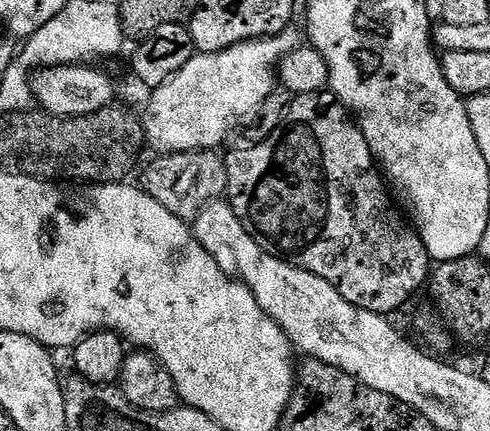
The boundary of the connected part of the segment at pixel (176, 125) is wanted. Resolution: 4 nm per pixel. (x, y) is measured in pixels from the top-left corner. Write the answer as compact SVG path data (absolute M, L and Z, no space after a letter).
M252 41L238 43L220 51L200 51L161 86L150 92L151 104L145 115L145 139L148 144L160 147L160 152L205 151L215 149L235 130L242 128L255 118L260 105L277 90L277 68L285 54L279 41Z

